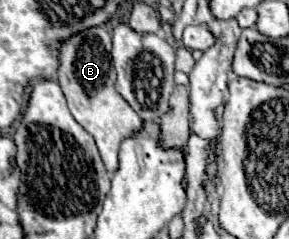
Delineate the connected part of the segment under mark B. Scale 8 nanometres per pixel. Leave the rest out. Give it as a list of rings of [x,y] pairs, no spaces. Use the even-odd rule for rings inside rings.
[[[93,26],[87,30],[81,30],[77,34],[73,34],[71,38],[61,42],[59,48],[59,86],[63,88],[63,94],[67,98],[69,110],[73,114],[73,118],[95,138],[99,154],[105,162],[105,168],[109,172],[113,172],[117,168],[117,154],[119,154],[119,146],[123,142],[123,138],[131,136],[137,128],[141,128],[141,118],[137,116],[137,112],[133,112],[133,108],[129,108],[129,104],[125,104],[125,98],[115,90],[115,76],[113,76],[113,64],[111,64],[111,34],[107,28],[103,26]]]

